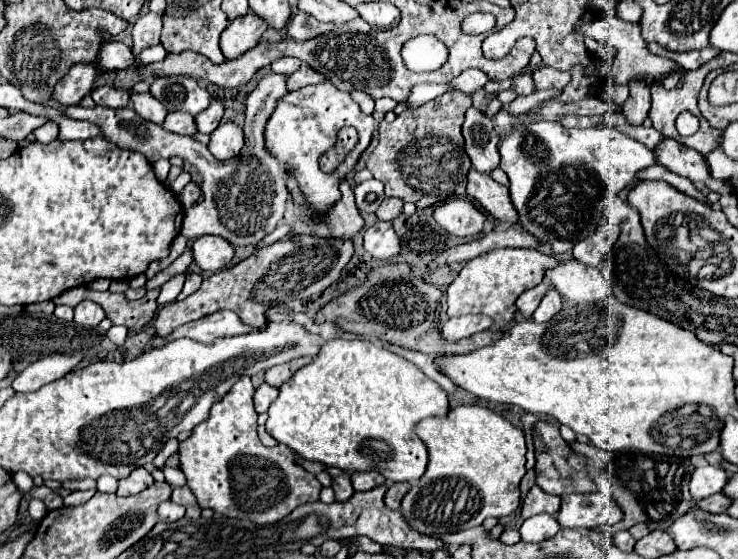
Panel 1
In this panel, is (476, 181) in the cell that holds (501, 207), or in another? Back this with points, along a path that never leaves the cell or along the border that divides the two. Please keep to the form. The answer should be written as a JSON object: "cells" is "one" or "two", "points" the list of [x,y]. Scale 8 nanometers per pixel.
{"cells":"one","points":[[484,196]]}

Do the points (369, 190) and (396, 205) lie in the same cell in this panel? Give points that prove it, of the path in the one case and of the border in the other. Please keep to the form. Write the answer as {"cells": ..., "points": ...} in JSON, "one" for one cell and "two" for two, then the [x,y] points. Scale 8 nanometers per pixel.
{"cells":"two","points":[[376,214],[377,209],[381,206],[381,203],[383,202],[383,199],[386,196]]}

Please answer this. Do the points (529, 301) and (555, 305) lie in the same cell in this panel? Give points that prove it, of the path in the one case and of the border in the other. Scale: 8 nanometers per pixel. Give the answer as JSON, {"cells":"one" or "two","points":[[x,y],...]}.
{"cells":"two","points":[[532,319],[532,314],[535,313],[535,311],[539,308],[541,299],[543,299],[543,297],[547,294],[547,291],[552,286]]}

